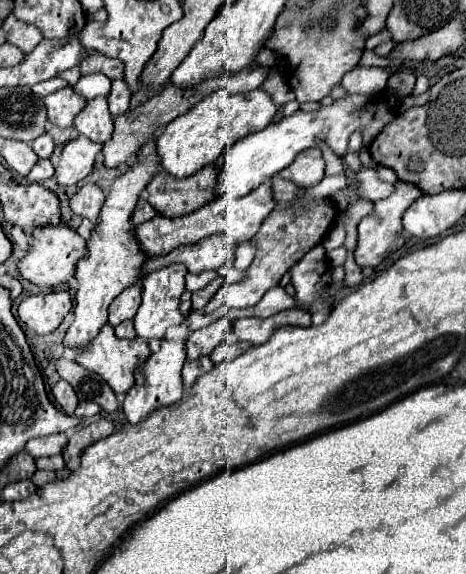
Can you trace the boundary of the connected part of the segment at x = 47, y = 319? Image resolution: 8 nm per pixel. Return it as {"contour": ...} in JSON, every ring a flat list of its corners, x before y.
{"contour":[[65,290,27,296,21,300,17,314,19,320,37,334,51,334,71,310,71,296]]}

